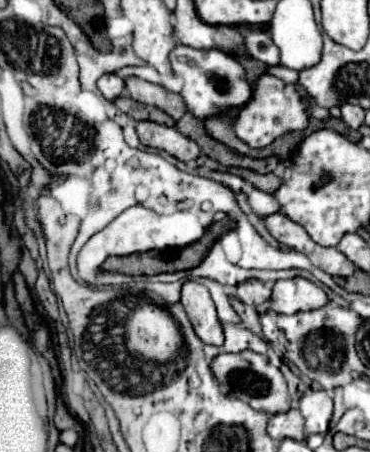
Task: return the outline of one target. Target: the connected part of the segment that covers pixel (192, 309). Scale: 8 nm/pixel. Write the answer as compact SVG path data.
M187 280L181 288L181 304L195 328L195 334L205 342L219 346L223 344L223 328L215 312L215 304L207 288L195 280Z

